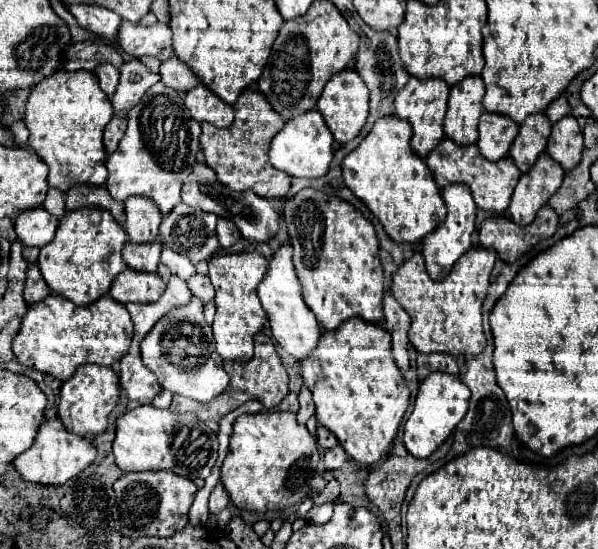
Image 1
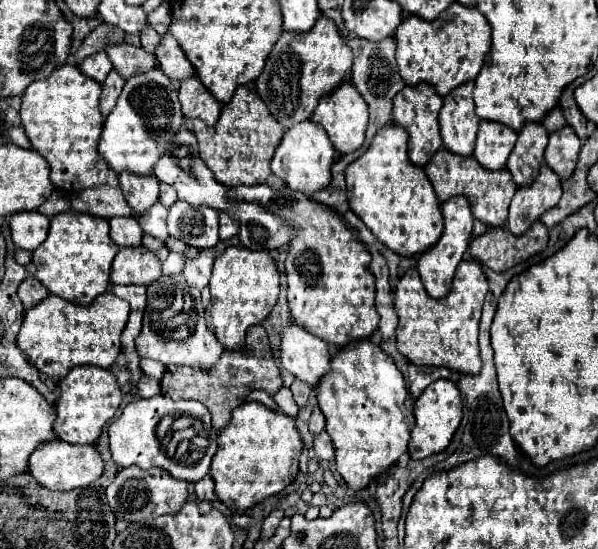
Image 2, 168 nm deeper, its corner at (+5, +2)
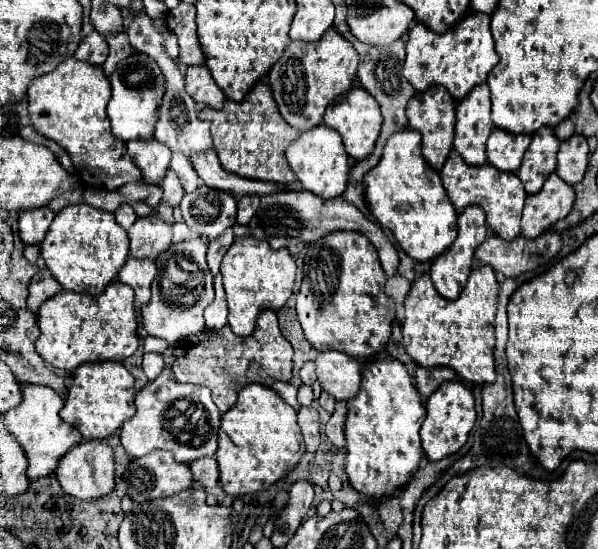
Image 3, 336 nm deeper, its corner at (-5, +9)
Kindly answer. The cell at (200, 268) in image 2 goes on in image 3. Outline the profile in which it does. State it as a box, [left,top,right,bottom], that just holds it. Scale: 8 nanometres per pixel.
[207,229,233,275]

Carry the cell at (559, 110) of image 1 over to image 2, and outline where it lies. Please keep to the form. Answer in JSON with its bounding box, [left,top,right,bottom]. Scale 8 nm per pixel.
[541,108,565,134]

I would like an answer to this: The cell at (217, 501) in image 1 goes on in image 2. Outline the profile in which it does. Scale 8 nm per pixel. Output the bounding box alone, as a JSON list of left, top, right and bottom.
[195,474,215,500]

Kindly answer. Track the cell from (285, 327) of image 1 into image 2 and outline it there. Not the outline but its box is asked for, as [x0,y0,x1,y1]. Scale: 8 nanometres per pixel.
[281,322,331,388]

